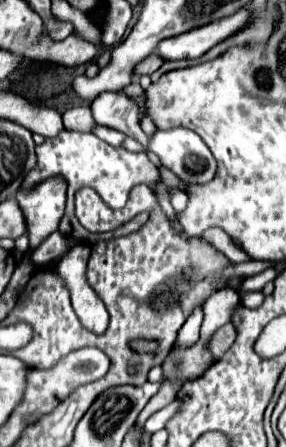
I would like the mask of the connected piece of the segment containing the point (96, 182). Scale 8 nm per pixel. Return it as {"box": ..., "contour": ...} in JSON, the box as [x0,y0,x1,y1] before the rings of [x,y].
{"box":[22,131,162,245],"contour":[[[62,131],[56,137],[56,141],[46,139],[42,145],[38,145],[36,147],[36,167],[28,173],[28,177],[24,177],[22,187],[32,187],[32,185],[40,183],[42,179],[54,177],[54,175],[62,175],[68,183],[68,201],[66,201],[66,213],[60,221],[60,233],[64,237],[74,237],[84,245],[94,245],[100,239],[110,239],[110,233],[106,233],[106,235],[90,233],[78,223],[78,217],[74,213],[76,189],[92,187],[100,193],[100,197],[112,209],[120,209],[120,207],[124,207],[126,197],[134,185],[146,183],[152,191],[156,191],[156,185],[162,183],[158,167],[152,165],[152,161],[148,159],[146,153],[132,153],[132,151],[126,151],[122,147],[116,149],[116,147],[110,147],[108,143],[100,141],[94,133],[78,133],[78,131]]]}

